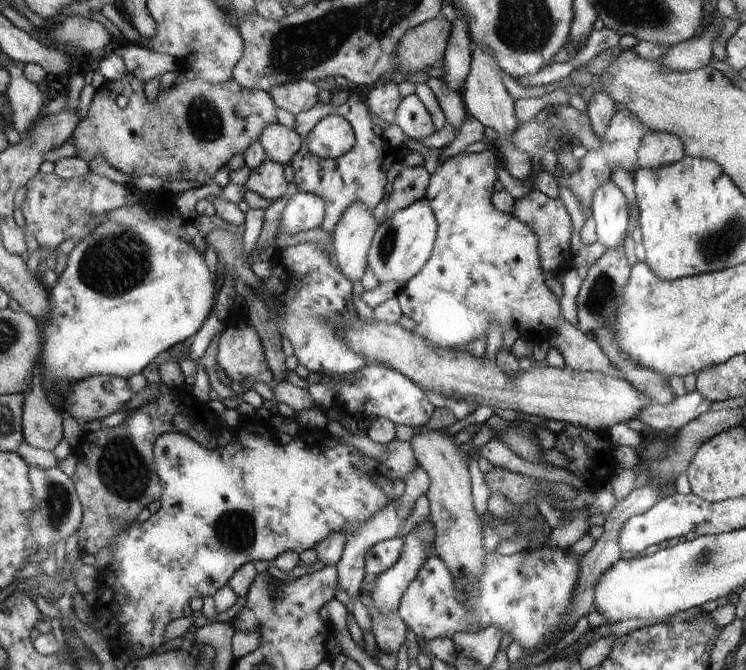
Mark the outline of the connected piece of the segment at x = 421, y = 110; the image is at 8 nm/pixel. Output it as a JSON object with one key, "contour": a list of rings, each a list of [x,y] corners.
{"contour":[[[415,94],[402,97],[402,102],[398,104],[396,110],[394,125],[398,126],[406,136],[416,140],[424,140],[436,132],[430,113]]]}

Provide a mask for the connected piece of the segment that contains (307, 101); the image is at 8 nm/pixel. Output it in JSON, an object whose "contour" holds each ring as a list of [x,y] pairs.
{"contour":[[[300,79],[272,86],[268,92],[277,107],[284,108],[296,116],[300,112],[310,110],[319,102],[319,90],[310,80]]]}

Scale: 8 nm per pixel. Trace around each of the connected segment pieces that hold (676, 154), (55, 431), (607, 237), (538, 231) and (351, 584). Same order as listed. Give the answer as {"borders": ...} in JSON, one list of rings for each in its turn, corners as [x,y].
{"borders":[[[[651,131],[642,137],[636,152],[637,166],[643,169],[666,167],[684,158],[682,139],[670,133]]],[[[35,379],[31,391],[23,398],[23,435],[30,446],[53,451],[64,438],[61,412],[50,404],[41,383]]],[[[612,180],[596,188],[592,196],[591,215],[599,243],[607,250],[618,248],[626,238],[628,228],[628,206],[622,190]]],[[[532,189],[525,197],[514,200],[514,210],[510,212],[510,215],[530,225],[536,236],[539,237],[539,256],[542,258],[542,265],[546,272],[564,274],[573,269],[574,254],[570,246],[573,231],[572,221],[560,199],[553,199],[539,190]]],[[[392,504],[384,510],[376,512],[370,520],[366,520],[350,538],[342,551],[341,558],[336,564],[338,586],[334,598],[339,590],[348,593],[352,598],[361,594],[362,580],[366,579],[364,572],[364,558],[366,553],[377,542],[398,537],[398,532],[406,520],[400,520]]]]}

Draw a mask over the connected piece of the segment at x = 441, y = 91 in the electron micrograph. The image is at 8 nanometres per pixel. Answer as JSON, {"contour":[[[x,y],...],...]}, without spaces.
{"contour":[[[440,77],[430,78],[430,80],[425,83],[428,85],[428,88],[434,92],[434,96],[446,117],[446,122],[450,124],[454,136],[457,138],[463,123],[468,117],[468,112],[466,111],[461,94],[452,92],[452,90],[440,80]]]}

